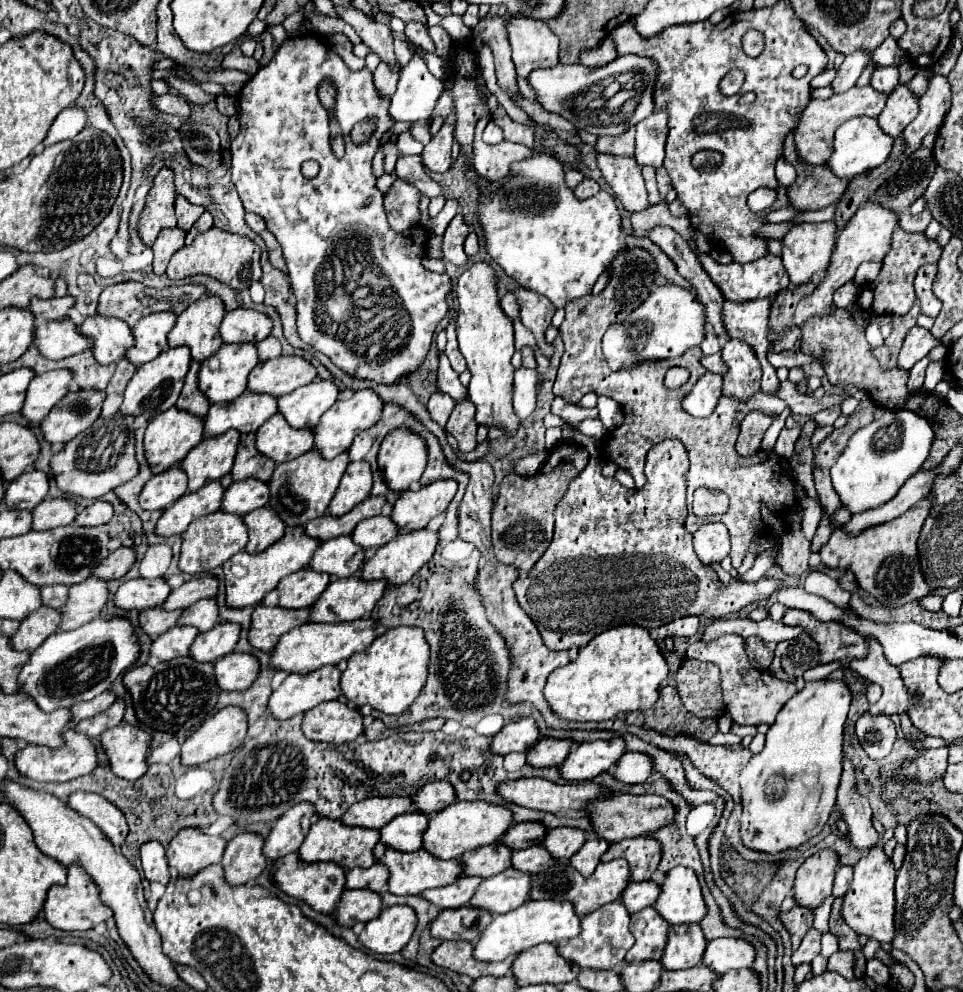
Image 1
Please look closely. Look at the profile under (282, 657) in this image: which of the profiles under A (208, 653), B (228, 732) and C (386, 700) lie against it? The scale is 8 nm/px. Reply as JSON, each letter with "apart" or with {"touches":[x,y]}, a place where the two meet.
{"A":"apart","B":"apart","C":{"touches":[364,649]}}

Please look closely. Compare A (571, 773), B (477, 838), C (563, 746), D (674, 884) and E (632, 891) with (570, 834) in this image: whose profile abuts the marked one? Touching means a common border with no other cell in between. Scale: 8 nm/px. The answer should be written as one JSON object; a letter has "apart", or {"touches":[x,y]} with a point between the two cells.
{"A":"apart","B":"apart","C":"apart","D":"apart","E":"apart"}

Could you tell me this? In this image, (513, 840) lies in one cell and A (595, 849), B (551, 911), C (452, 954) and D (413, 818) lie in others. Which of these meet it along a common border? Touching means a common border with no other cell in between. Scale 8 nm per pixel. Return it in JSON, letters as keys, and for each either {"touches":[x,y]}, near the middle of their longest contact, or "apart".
{"A":"apart","B":"apart","C":"apart","D":"apart"}

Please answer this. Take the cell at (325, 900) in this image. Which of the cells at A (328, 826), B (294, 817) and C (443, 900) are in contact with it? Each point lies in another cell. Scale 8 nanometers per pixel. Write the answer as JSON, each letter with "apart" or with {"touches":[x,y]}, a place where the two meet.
{"A":{"touches":[320,861]},"B":{"touches":[283,856]},"C":"apart"}

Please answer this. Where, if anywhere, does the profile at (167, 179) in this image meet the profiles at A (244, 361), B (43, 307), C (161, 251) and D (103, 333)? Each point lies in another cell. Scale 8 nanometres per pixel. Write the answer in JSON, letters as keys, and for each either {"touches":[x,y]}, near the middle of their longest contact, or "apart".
{"A":"apart","B":"apart","C":{"touches":[161,232]},"D":"apart"}

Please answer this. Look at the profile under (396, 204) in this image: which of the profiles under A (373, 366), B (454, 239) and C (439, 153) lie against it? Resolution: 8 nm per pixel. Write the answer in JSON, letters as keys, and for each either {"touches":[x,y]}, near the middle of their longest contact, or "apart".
{"A":{"touches":[387,220]},"B":"apart","C":"apart"}

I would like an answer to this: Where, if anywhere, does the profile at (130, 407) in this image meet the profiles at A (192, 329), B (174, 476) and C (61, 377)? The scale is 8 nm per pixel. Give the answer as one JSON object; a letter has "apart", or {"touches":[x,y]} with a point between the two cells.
{"A":{"touches":[184,346]},"B":"apart","C":"apart"}

